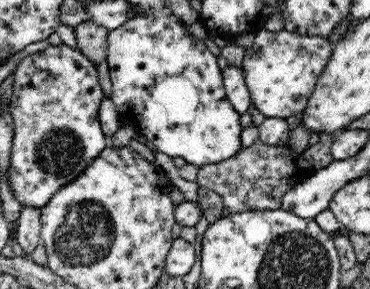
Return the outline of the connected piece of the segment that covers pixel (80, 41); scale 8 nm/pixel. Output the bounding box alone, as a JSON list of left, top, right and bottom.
[73,20,110,66]

